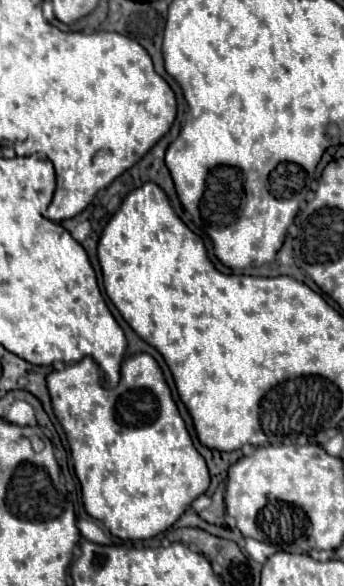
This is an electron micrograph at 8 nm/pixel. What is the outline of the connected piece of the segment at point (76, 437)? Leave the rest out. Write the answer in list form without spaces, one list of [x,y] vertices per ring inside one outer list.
[[[138,353],[138,355],[132,355],[130,359],[126,359],[122,363],[122,369],[120,369],[120,383],[114,387],[114,389],[104,389],[98,381],[96,381],[96,363],[90,359],[90,357],[84,357],[82,361],[78,363],[72,363],[72,365],[66,365],[64,369],[60,371],[52,371],[48,373],[46,377],[46,387],[48,387],[48,393],[50,393],[50,401],[52,401],[52,409],[54,409],[54,415],[56,419],[60,421],[64,433],[66,433],[66,439],[68,439],[68,445],[70,445],[70,453],[72,453],[72,461],[74,461],[74,471],[76,471],[76,477],[82,485],[82,501],[84,501],[84,507],[86,507],[86,513],[98,521],[102,521],[102,525],[114,535],[114,537],[120,537],[120,539],[150,539],[158,533],[162,533],[164,529],[168,529],[170,525],[174,525],[178,521],[178,517],[184,513],[186,505],[190,501],[194,501],[198,495],[202,495],[208,485],[210,485],[210,475],[208,475],[208,467],[202,459],[202,455],[194,449],[192,445],[192,439],[184,427],[184,421],[176,409],[176,403],[172,401],[172,395],[170,395],[170,389],[164,381],[164,375],[158,367],[158,363],[148,355],[148,353]]]

